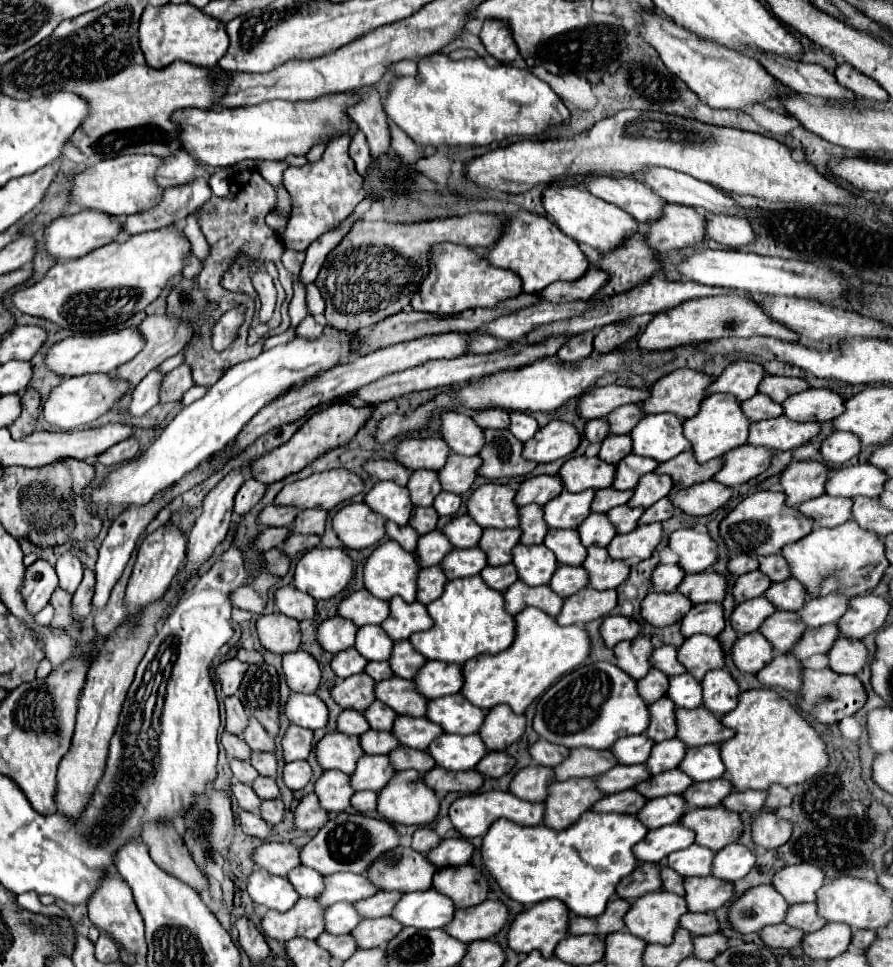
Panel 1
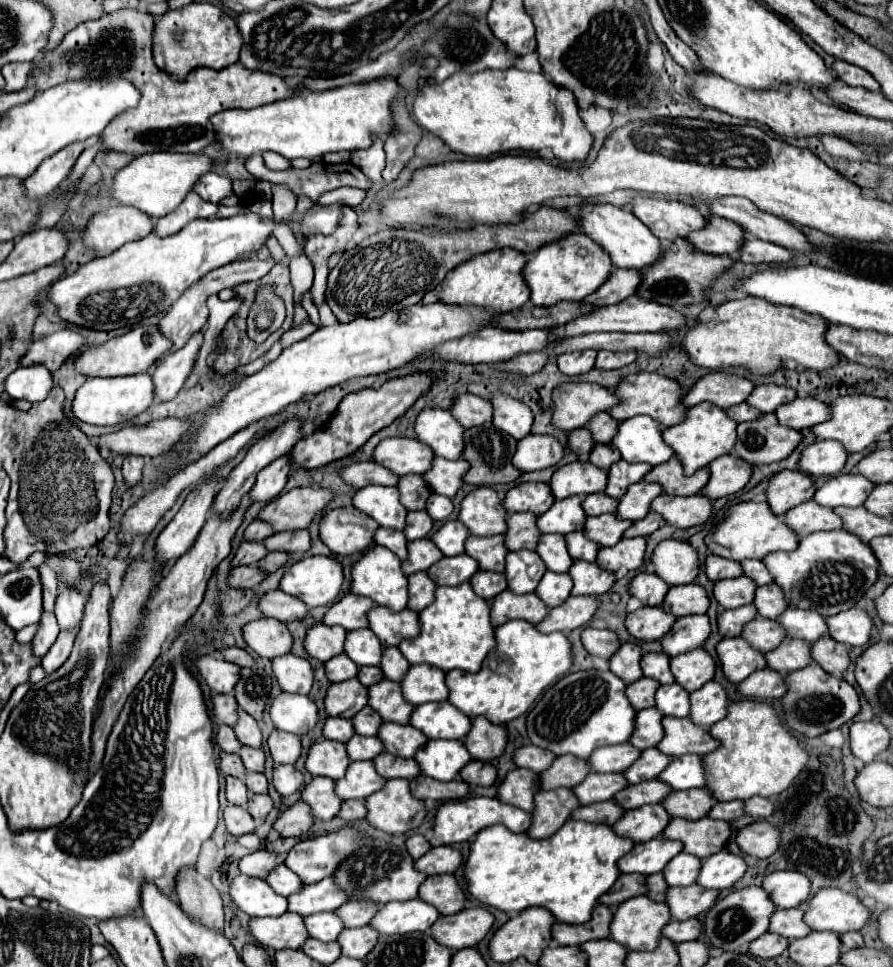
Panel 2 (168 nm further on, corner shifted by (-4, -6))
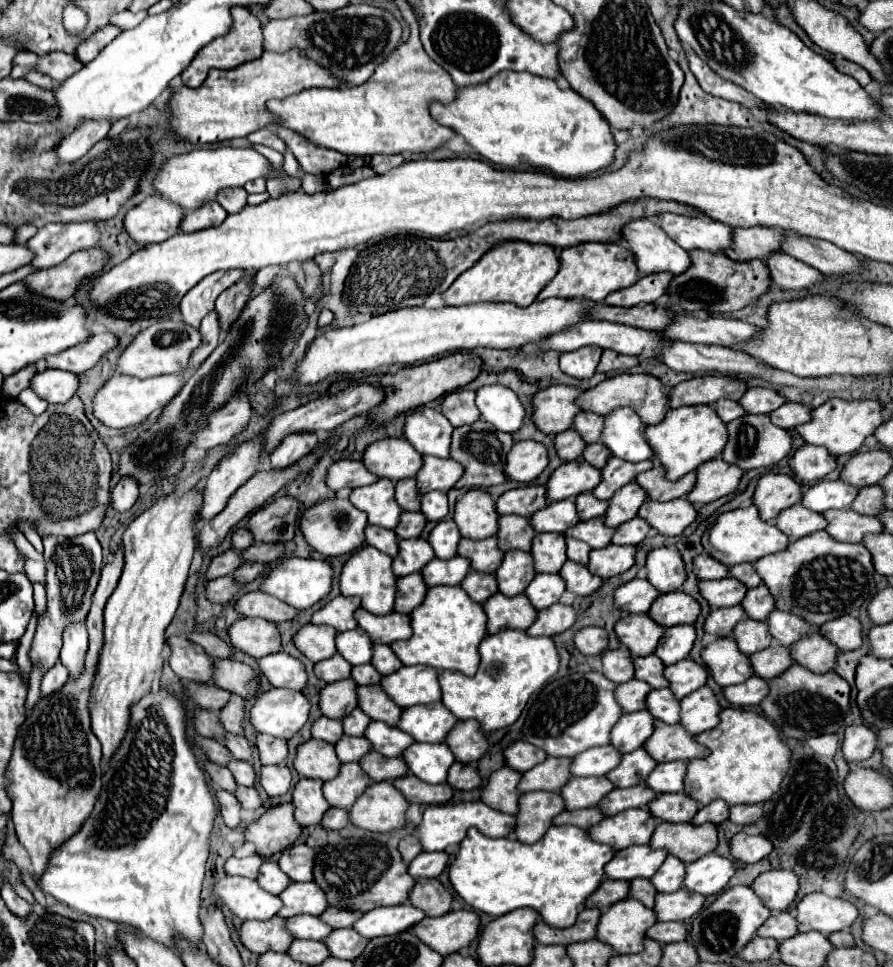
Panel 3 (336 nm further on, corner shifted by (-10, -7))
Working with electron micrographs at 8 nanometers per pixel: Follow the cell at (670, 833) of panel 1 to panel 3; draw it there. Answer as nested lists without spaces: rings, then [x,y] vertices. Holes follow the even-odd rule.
[[[636,845],[616,851],[614,859],[604,867],[604,871],[606,877],[610,879],[624,879],[624,881],[632,881],[636,877],[650,879],[654,871],[660,869],[666,857],[668,851],[664,849],[652,849],[650,845]]]

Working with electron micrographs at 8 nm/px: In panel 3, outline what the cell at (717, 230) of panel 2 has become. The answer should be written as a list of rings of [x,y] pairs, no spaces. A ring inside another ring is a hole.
[[[736,227],[732,229],[732,247],[724,251],[730,259],[750,261],[764,259],[774,251],[780,251],[782,233],[768,227]]]

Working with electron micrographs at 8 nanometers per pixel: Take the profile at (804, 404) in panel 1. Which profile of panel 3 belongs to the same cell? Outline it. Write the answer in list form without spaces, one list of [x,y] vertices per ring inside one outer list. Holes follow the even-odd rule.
[[[784,403],[778,407],[778,411],[770,413],[770,419],[782,429],[794,429],[802,423],[808,423],[808,419],[812,419],[812,411],[802,403]]]

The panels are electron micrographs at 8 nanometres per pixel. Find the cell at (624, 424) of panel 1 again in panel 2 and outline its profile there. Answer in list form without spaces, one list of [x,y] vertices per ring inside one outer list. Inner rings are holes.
[[[608,412],[594,414],[588,422],[588,430],[590,430],[594,442],[600,442],[600,444],[610,444],[610,438],[614,436],[616,428],[618,428],[618,420],[610,418]]]

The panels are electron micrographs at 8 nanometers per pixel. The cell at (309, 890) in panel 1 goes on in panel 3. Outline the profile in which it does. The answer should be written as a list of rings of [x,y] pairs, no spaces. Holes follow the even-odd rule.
[[[264,861],[264,865],[260,867],[260,875],[258,875],[258,883],[262,889],[266,889],[272,895],[280,895],[280,891],[284,891],[288,887],[288,883],[292,883],[288,879],[288,875],[284,875],[284,871],[280,871],[278,863],[274,861]]]

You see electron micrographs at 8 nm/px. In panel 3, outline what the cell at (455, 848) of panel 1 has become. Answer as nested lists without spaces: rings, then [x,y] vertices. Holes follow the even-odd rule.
[[[440,851],[440,853],[420,853],[410,865],[408,865],[408,873],[412,877],[440,877],[442,871],[448,867],[450,857],[448,853]]]

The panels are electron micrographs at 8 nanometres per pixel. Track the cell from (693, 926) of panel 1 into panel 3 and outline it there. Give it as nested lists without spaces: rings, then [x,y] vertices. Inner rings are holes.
[[[656,923],[652,929],[648,929],[648,937],[660,941],[662,945],[674,943],[674,941],[686,941],[688,929],[684,923]]]

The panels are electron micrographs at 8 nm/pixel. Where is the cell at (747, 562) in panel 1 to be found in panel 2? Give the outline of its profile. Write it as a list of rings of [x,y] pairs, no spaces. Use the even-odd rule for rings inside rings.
[[[708,554],[704,560],[704,572],[712,582],[724,580],[724,578],[738,578],[742,576],[742,566],[738,562],[730,562],[724,558],[718,558],[714,554]]]

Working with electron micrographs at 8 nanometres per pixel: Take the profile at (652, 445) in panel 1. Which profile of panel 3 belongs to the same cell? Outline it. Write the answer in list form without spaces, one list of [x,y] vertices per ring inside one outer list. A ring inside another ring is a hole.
[[[620,407],[604,417],[602,443],[612,451],[614,457],[624,461],[654,459],[650,443],[644,439],[644,421],[630,407]]]

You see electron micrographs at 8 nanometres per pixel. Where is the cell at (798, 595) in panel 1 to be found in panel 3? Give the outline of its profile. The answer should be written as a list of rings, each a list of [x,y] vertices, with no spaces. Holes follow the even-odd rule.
[[[758,585],[754,589],[748,589],[746,599],[742,601],[742,607],[748,617],[756,621],[764,621],[776,609],[776,601],[772,599],[772,593],[768,591],[768,587]]]

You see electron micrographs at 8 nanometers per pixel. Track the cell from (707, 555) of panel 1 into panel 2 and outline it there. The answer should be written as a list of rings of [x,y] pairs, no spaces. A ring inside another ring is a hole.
[[[662,540],[652,556],[650,562],[654,566],[654,574],[660,576],[668,586],[690,584],[698,574],[698,554],[696,550],[682,540]]]

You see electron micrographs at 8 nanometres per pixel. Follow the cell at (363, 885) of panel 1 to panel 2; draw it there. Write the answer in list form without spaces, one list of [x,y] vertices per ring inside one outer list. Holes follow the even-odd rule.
[[[324,878],[316,884],[304,884],[296,894],[288,896],[288,912],[310,916],[316,912],[334,912],[346,902],[346,894],[334,886],[332,878]]]

